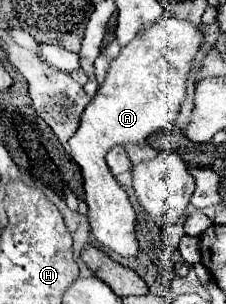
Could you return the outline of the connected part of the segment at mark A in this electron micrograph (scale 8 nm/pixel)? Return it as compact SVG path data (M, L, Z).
M157 17L151 27L143 29L137 39L125 45L111 67L93 101L81 115L81 125L69 139L71 157L79 165L85 187L85 203L89 207L89 225L95 239L123 255L135 257L139 253L135 239L135 211L127 193L117 185L107 169L105 155L115 145L141 143L151 133L169 131L179 117L187 95L187 75L203 45L201 25L189 19Z

